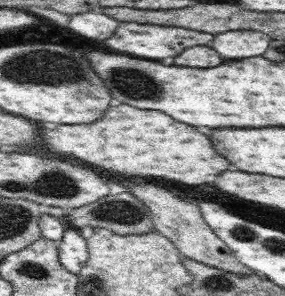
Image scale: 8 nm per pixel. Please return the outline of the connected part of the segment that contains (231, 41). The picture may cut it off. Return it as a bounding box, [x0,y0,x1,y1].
[211,31,269,59]

